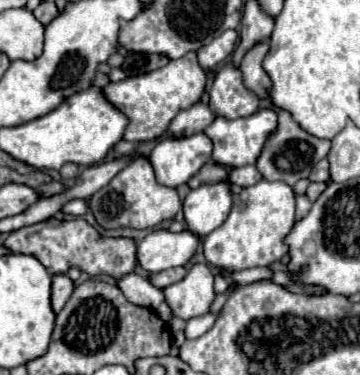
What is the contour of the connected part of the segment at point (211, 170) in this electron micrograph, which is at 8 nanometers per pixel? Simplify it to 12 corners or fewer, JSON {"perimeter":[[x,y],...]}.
{"perimeter":[[209,162],[191,180],[191,188],[201,184],[229,182],[223,166]]}

